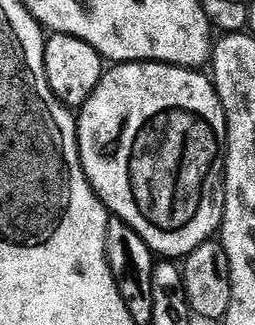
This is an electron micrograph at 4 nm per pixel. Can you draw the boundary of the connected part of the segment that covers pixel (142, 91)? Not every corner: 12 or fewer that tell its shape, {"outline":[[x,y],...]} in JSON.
{"outline":[[116,63],[77,112],[110,211],[163,258],[223,223],[210,75]]}

